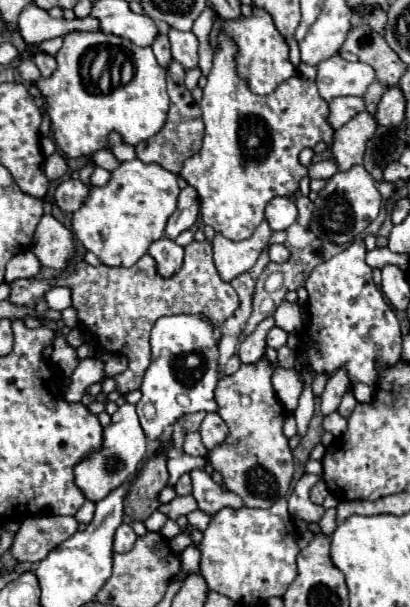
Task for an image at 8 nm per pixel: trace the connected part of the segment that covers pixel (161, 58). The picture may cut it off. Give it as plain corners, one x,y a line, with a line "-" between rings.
158,34
156,40
154,40
154,44
152,44
152,50
154,50
156,60
160,62
160,66
166,68
168,62
172,60
172,56
170,56
170,42
168,42
168,36
166,36
166,34

